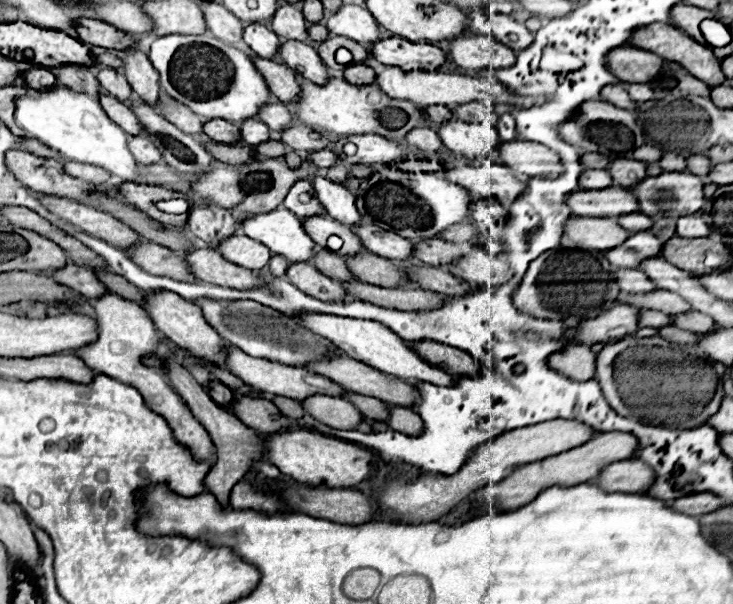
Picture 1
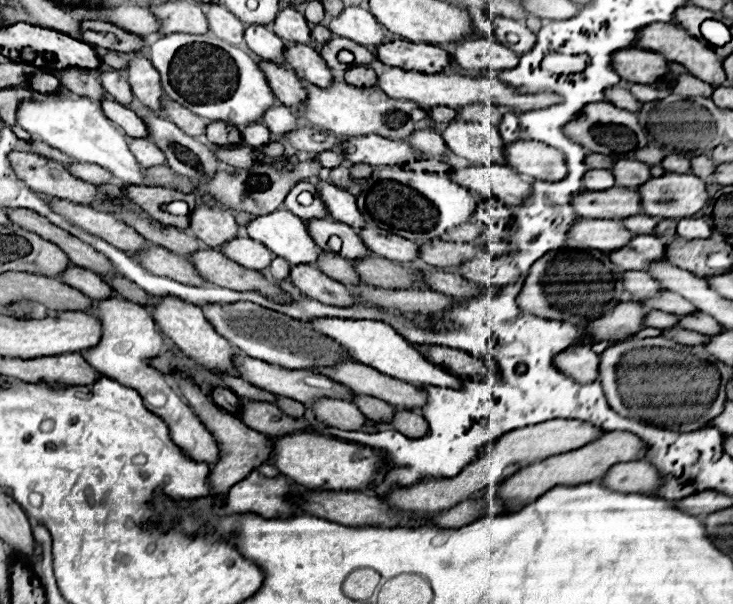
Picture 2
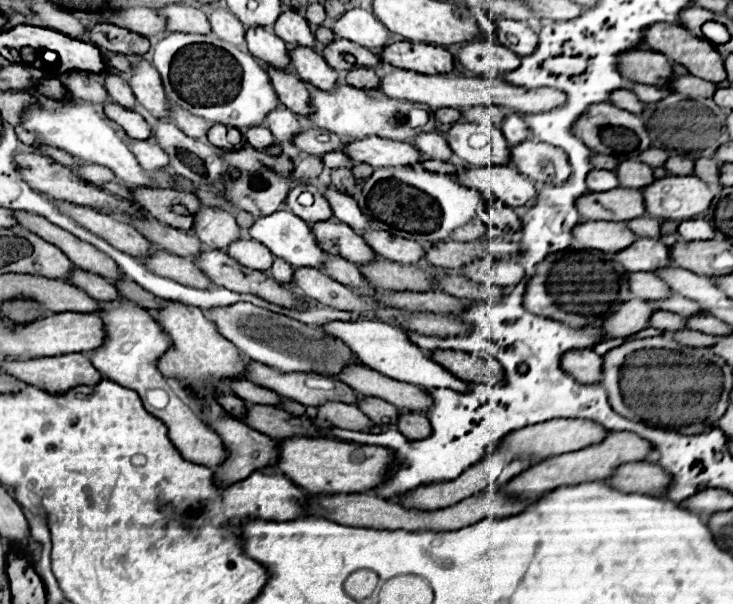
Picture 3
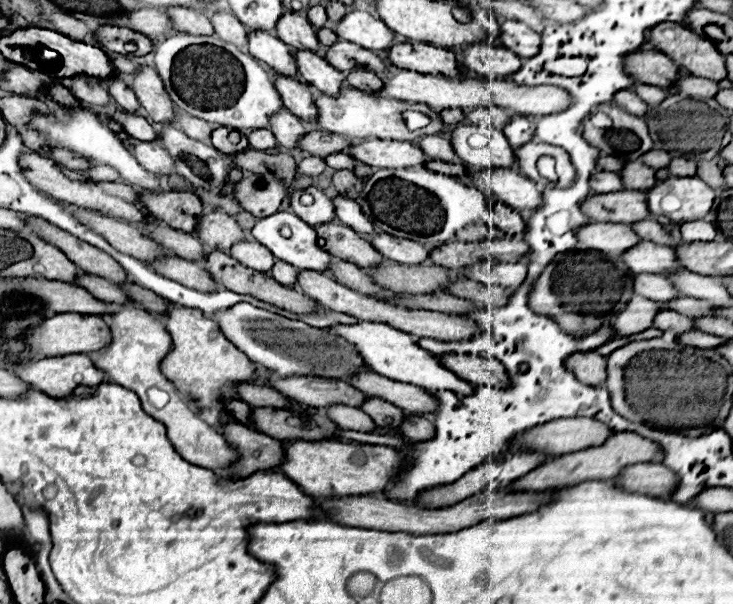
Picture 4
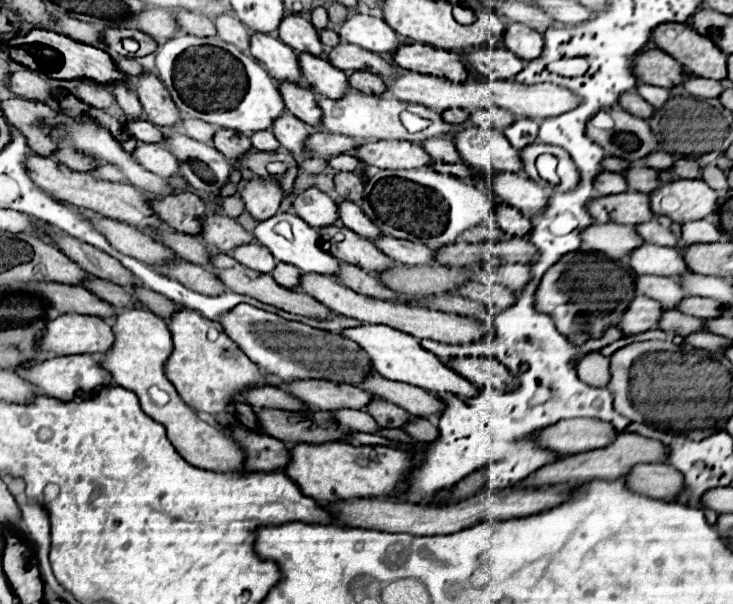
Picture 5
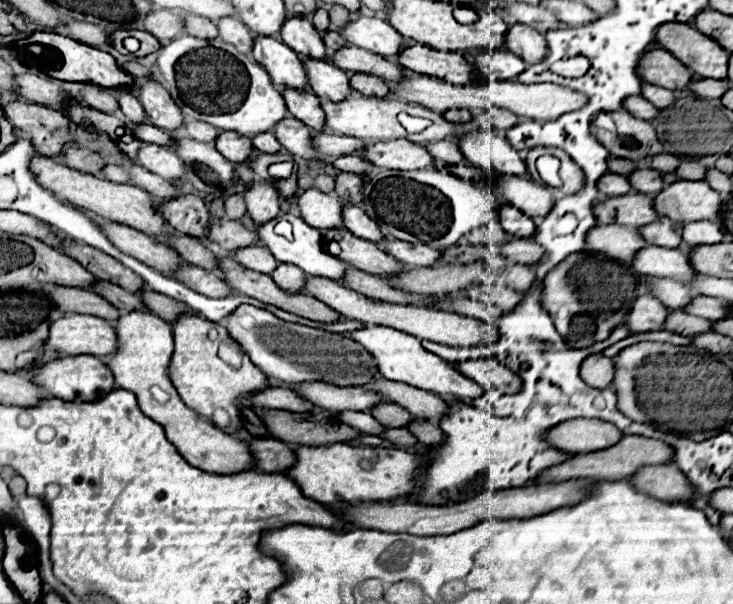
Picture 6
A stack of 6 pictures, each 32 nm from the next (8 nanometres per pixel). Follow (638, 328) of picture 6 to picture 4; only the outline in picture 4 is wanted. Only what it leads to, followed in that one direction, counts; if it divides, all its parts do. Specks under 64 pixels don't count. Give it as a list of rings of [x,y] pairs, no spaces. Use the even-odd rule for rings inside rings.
[[[632,298],[616,316],[614,320],[608,324],[616,336],[630,336],[630,334],[638,334],[642,330],[652,328],[650,326],[650,318],[654,318],[658,308],[658,302],[652,302],[648,298]]]

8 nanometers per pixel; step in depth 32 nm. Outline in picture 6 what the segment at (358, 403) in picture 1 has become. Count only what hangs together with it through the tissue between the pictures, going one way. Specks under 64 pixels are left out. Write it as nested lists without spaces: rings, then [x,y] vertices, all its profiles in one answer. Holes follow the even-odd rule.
[[[382,402],[378,406],[372,406],[370,414],[374,418],[378,418],[378,422],[384,428],[404,428],[414,420],[414,416],[410,412],[406,412],[402,406],[396,406],[390,402]]]

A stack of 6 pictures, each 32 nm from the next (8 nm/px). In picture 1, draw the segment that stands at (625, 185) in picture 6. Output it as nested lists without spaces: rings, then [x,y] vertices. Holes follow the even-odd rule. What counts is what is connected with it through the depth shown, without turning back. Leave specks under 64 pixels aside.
[[[584,170],[578,178],[578,186],[582,190],[600,190],[612,186],[612,178],[606,170]]]

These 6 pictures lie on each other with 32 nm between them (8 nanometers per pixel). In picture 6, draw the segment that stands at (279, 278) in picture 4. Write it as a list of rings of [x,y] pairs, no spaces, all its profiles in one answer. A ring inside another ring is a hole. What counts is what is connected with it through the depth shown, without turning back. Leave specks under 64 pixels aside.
[[[278,264],[278,268],[272,272],[272,278],[274,278],[274,282],[278,282],[278,286],[282,286],[282,290],[290,290],[294,294],[304,288],[306,274],[302,270],[298,270],[298,266]]]

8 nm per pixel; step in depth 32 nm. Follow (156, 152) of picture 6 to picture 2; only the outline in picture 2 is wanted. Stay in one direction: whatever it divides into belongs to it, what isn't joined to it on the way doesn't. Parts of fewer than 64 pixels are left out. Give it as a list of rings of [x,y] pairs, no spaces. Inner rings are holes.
[[[130,140],[130,146],[132,146],[136,158],[138,158],[140,162],[146,162],[146,164],[142,164],[142,166],[146,166],[146,168],[164,162],[162,152],[160,152],[156,146],[152,146],[150,142],[146,142],[146,140]]]

